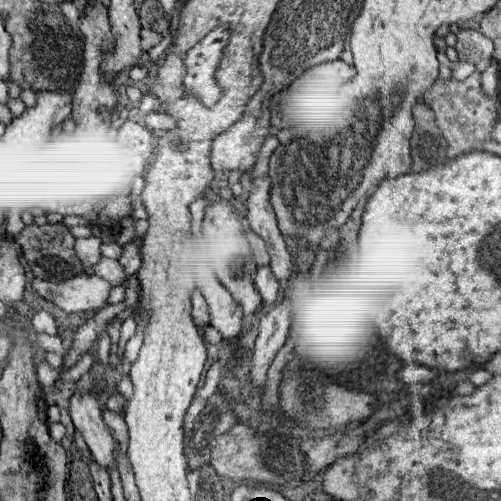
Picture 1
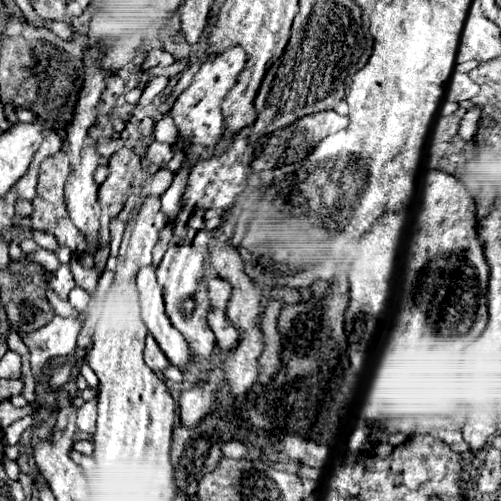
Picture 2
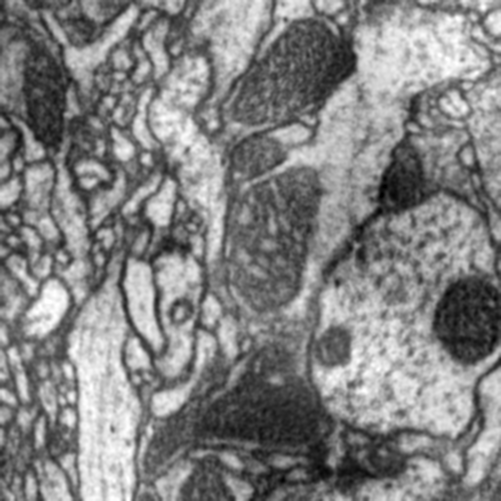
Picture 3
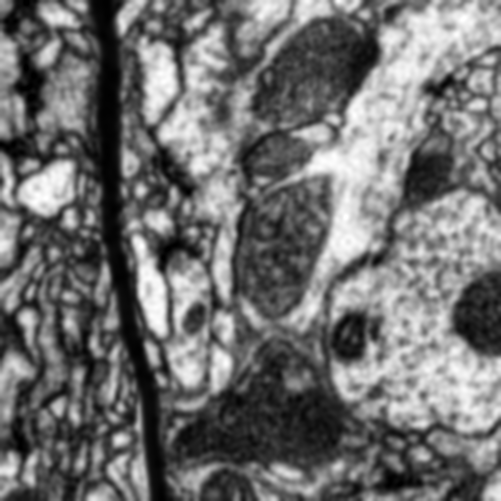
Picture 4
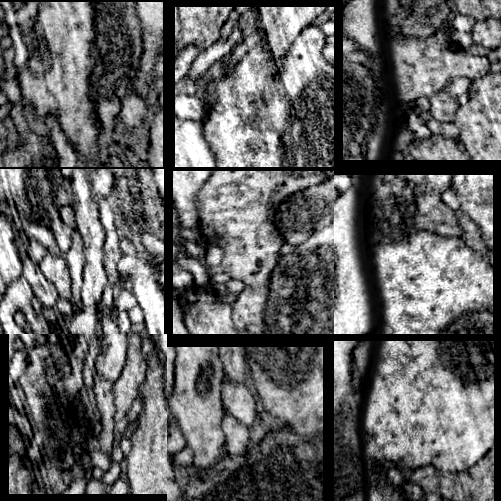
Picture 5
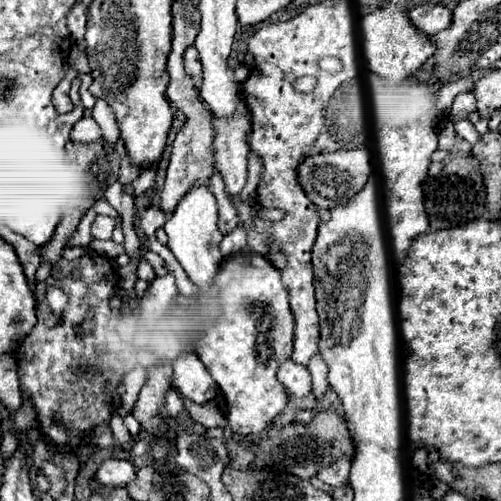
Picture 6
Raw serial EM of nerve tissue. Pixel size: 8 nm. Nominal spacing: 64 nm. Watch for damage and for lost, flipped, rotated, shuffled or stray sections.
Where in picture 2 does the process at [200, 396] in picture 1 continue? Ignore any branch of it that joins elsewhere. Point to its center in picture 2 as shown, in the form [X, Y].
[193, 405]

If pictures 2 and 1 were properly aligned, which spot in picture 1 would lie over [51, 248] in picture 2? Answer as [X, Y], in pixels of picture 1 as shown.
[70, 219]

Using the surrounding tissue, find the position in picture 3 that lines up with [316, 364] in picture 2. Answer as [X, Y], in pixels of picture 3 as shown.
[279, 381]

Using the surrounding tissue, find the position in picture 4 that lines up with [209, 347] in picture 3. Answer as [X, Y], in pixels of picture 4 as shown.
[223, 353]

